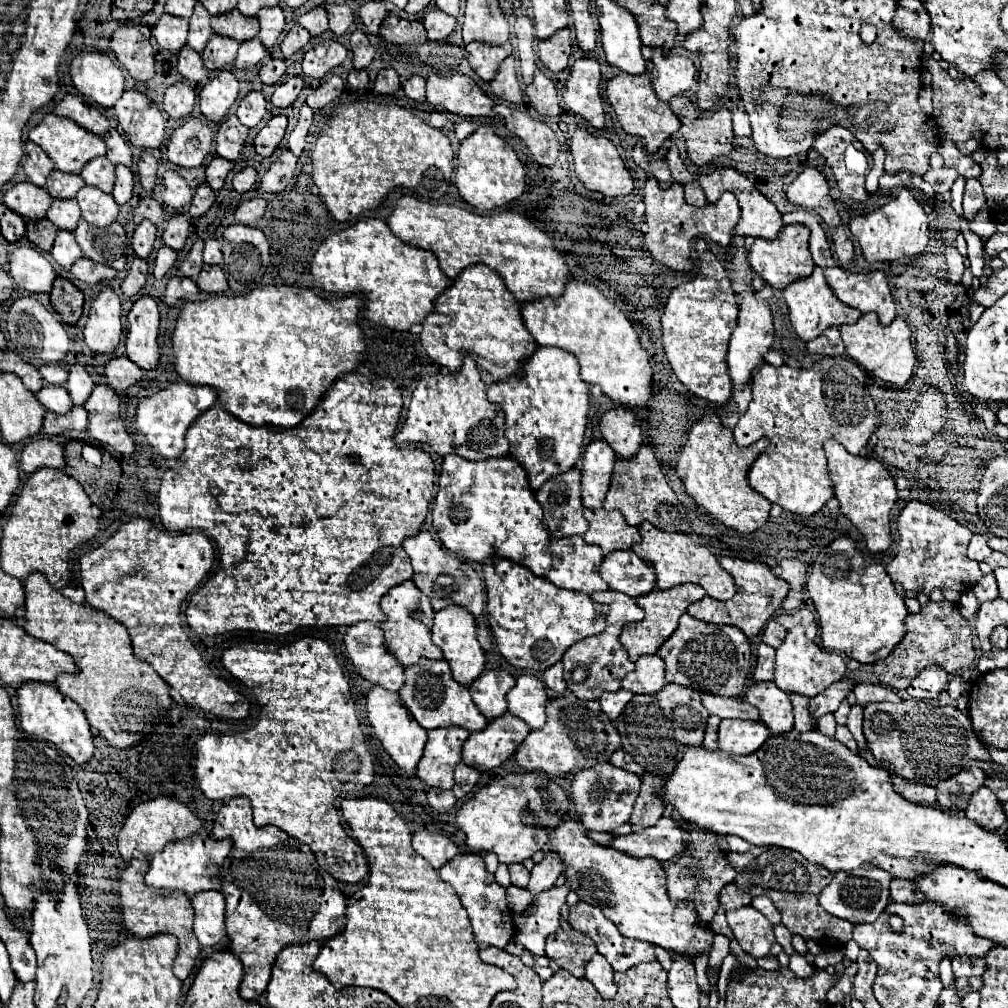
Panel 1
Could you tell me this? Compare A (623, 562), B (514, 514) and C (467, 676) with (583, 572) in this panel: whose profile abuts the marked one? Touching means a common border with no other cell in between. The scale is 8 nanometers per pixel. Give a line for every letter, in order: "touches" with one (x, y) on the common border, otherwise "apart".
A: touches (600, 574)
B: touches (551, 557)
C: apart

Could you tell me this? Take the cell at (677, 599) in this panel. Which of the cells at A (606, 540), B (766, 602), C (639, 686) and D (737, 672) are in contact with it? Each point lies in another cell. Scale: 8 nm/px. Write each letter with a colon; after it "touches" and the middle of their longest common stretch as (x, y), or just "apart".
A: apart
B: touches (694, 601)
C: touches (644, 654)
D: touches (672, 632)

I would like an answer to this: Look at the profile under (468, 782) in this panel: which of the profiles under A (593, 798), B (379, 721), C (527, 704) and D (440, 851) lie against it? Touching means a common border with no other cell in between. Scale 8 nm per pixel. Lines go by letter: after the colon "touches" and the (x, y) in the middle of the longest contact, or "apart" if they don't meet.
A: apart
B: apart
C: apart
D: apart

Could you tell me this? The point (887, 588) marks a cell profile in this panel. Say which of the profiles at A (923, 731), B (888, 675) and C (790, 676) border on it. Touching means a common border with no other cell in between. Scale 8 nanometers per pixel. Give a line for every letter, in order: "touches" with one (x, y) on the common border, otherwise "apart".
A: apart
B: touches (897, 643)
C: touches (836, 651)

